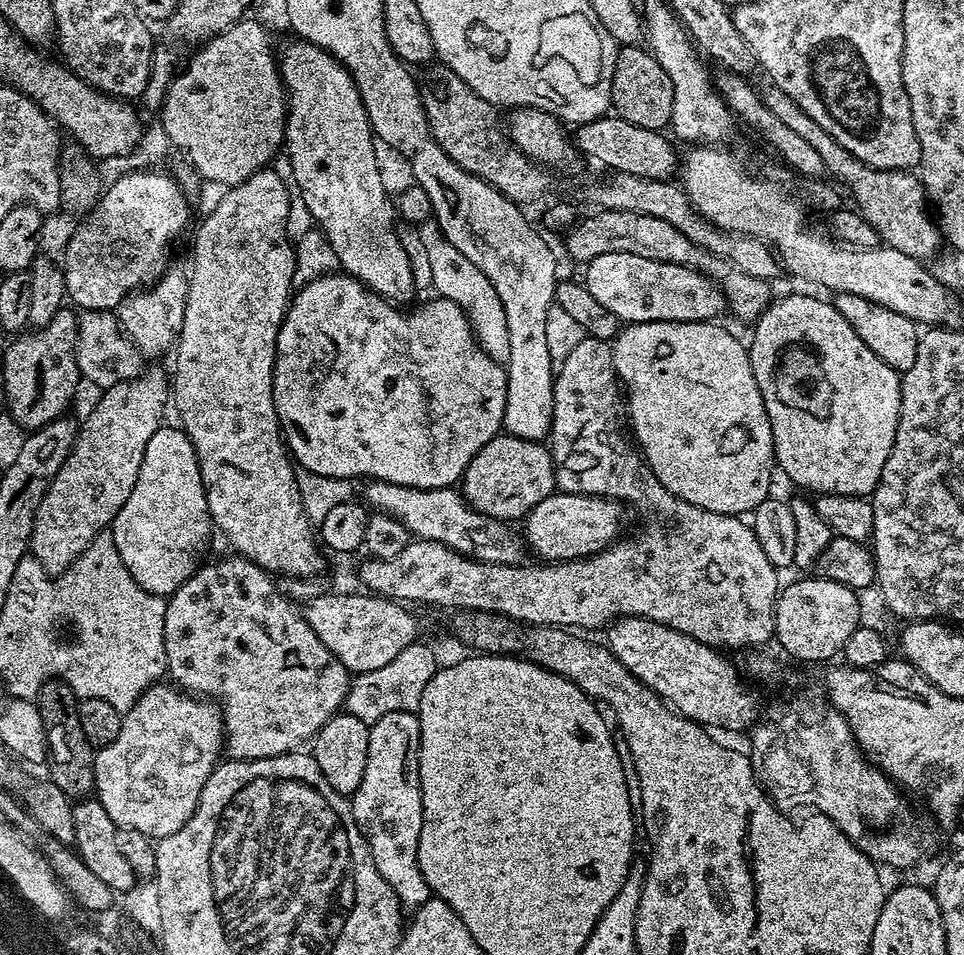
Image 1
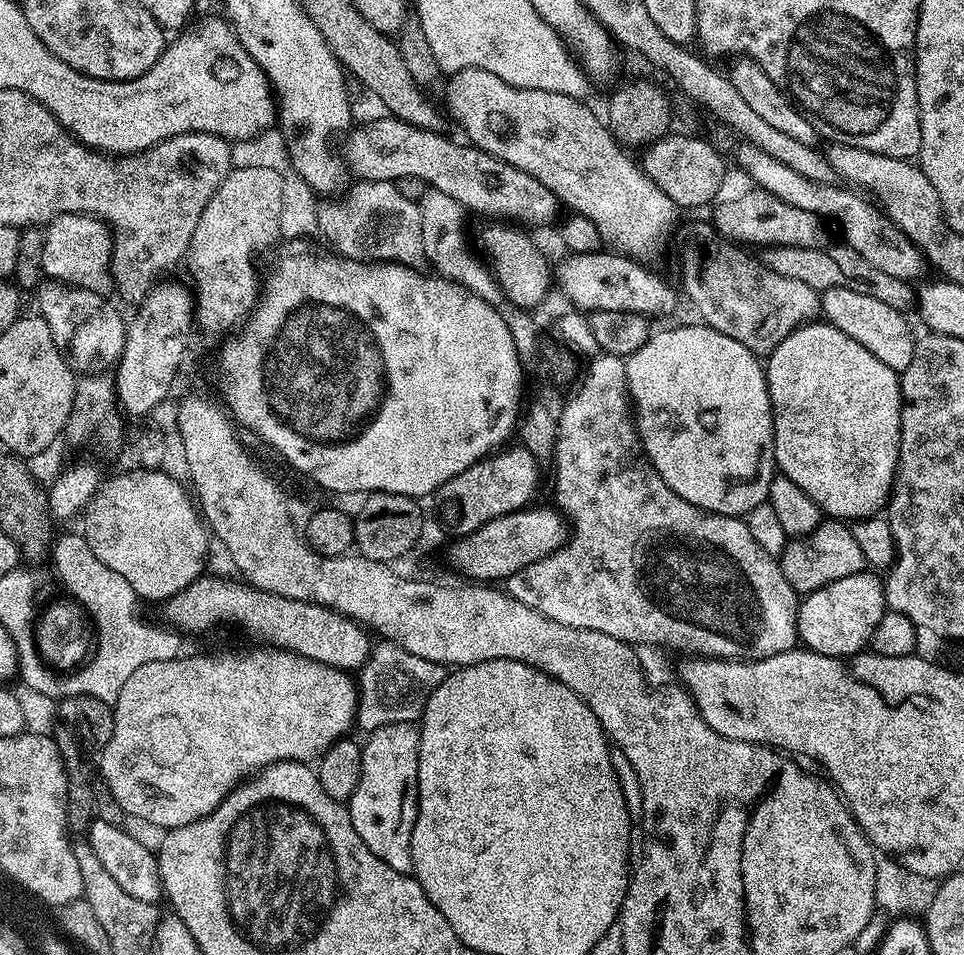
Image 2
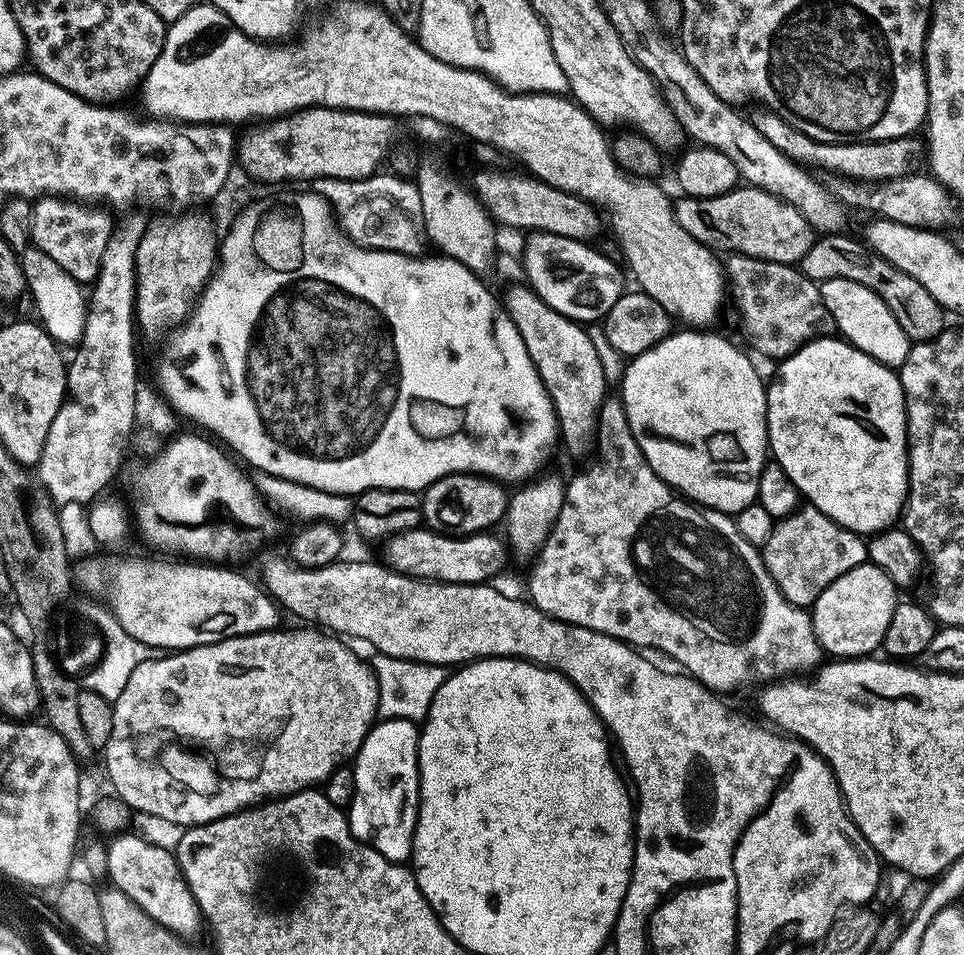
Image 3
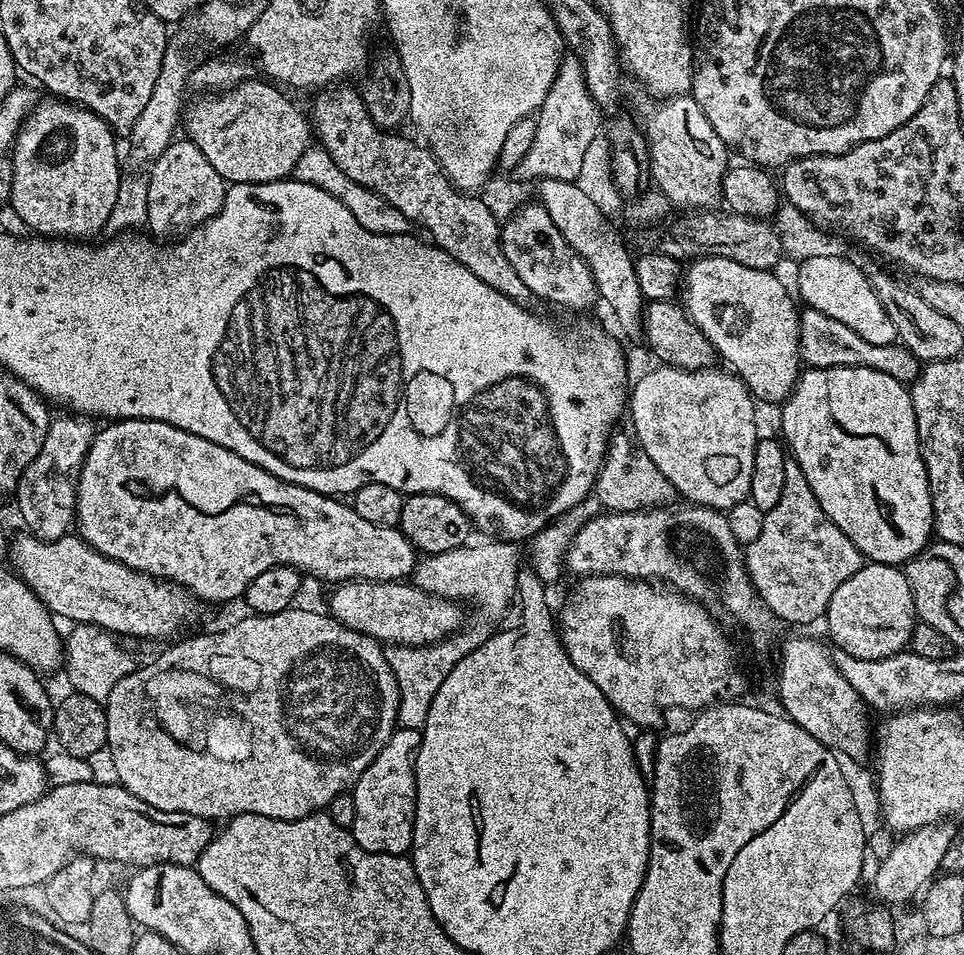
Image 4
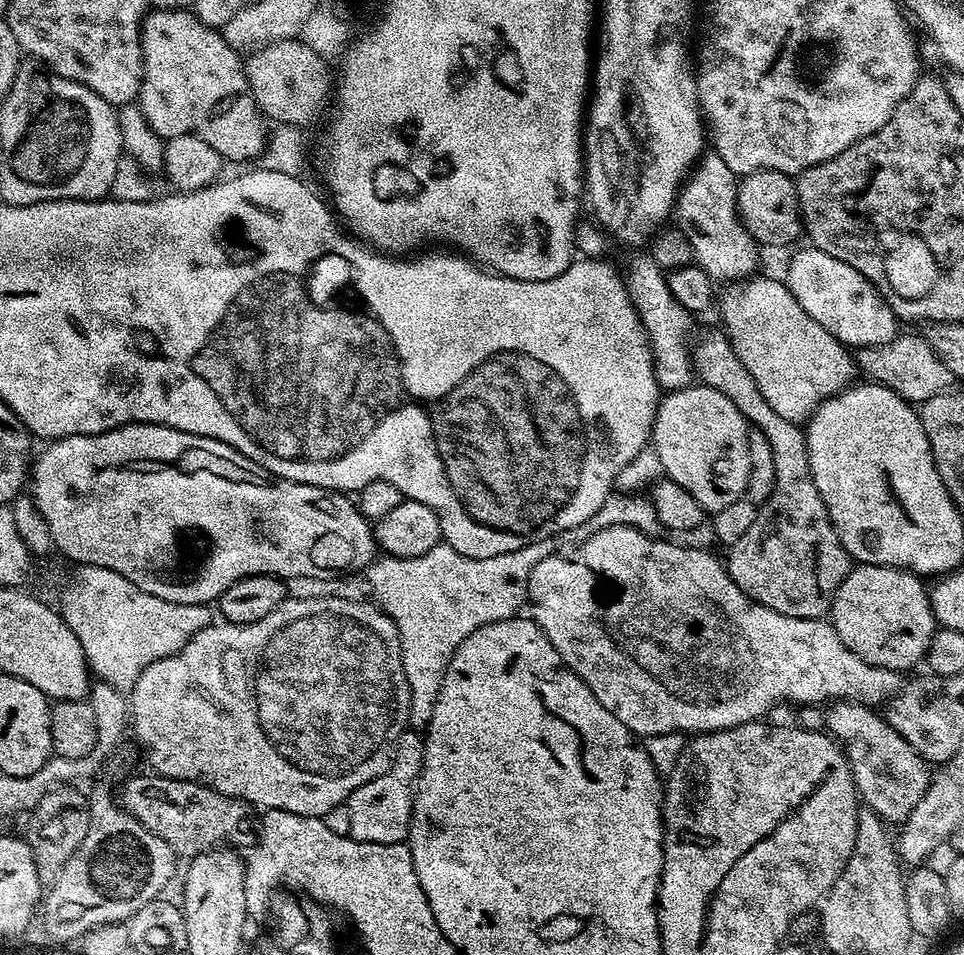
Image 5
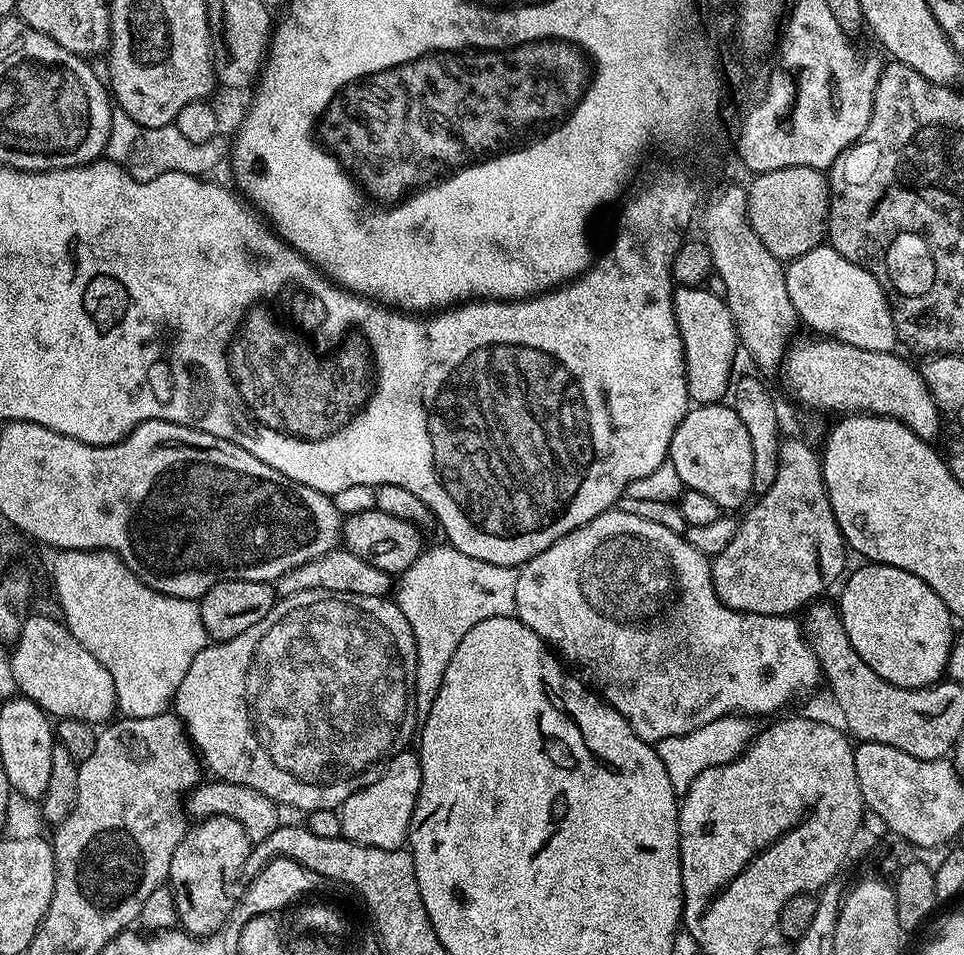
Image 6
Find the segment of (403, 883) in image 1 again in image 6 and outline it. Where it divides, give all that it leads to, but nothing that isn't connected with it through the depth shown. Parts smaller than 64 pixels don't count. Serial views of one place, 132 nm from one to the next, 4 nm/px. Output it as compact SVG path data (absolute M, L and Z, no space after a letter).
M405 750L388 761L380 777L370 786L350 794L340 805L341 837L355 844L378 850L404 848L408 843L408 831L418 802L418 790L422 786L422 766L415 751Z

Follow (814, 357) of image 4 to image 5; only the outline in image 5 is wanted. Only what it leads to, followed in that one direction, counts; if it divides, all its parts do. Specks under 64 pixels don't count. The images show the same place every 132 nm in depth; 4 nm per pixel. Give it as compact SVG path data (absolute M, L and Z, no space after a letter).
M923 335L897 336L890 342L882 342L878 346L869 348L857 348L854 352L856 367L864 372L869 381L885 384L892 388L904 400L913 406L920 406L932 396L932 388L937 392L943 392L940 387L940 372L946 371L946 366L932 352L932 347Z

